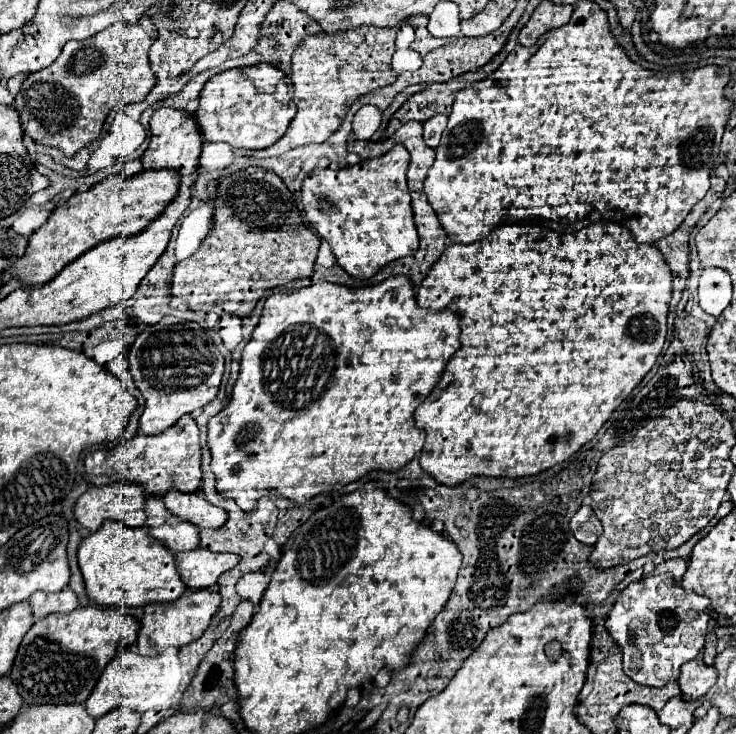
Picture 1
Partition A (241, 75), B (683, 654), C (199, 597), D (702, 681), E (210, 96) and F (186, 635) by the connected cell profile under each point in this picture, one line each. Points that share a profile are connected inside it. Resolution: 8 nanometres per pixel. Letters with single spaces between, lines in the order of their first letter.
A E
B
C F
D

